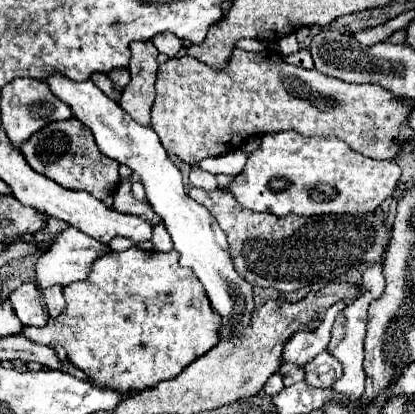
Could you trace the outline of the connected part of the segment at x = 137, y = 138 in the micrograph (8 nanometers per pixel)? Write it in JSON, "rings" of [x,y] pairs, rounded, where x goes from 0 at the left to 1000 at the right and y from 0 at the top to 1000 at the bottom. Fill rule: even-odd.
{"rings":[[[125,179],[111,184],[106,198],[116,203],[120,222],[140,232],[154,251],[164,251],[178,271],[178,280],[207,300],[241,357],[246,372],[260,382],[275,382],[289,396],[304,396],[318,406],[328,425],[337,425],[347,454],[352,454],[352,478],[371,512],[395,531],[395,546],[405,565],[414,570],[419,599],[434,609],[434,643],[448,643],[467,652],[477,676],[492,686],[492,700],[501,710],[511,754],[535,763],[535,783],[525,792],[530,816],[569,816],[583,812],[588,797],[602,783],[602,758],[612,749],[612,705],[598,681],[588,681],[573,657],[564,652],[554,609],[549,609],[549,580],[525,551],[520,531],[511,531],[506,512],[467,488],[448,464],[439,444],[439,420],[434,411],[410,391],[400,362],[386,348],[381,324],[366,309],[328,300],[270,237],[260,237],[222,193],[202,198],[178,198],[159,184]]]}

